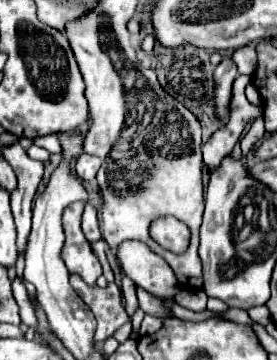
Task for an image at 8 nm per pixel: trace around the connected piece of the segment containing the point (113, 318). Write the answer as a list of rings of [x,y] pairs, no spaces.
[[[70,274],[70,284],[98,320],[94,334],[96,344],[110,338],[122,324],[130,322],[130,316],[122,306],[122,292],[114,282],[110,282],[106,288],[88,286],[78,274]]]

